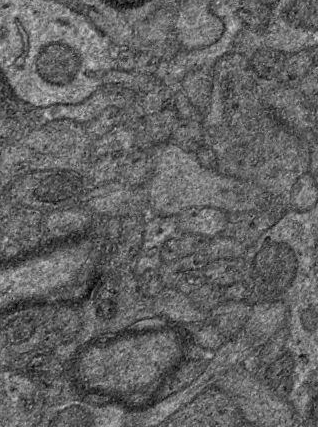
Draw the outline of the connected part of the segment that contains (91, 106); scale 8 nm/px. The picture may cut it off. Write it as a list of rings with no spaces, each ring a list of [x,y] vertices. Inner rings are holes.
[[[100,88],[89,98],[79,104],[56,104],[44,109],[35,109],[37,126],[45,121],[69,119],[86,124],[97,118],[103,110],[110,106],[105,91]]]

